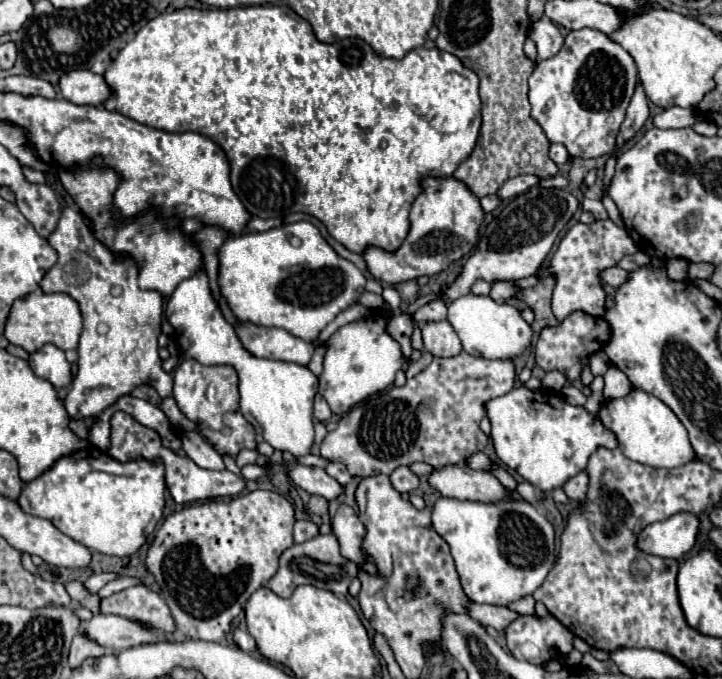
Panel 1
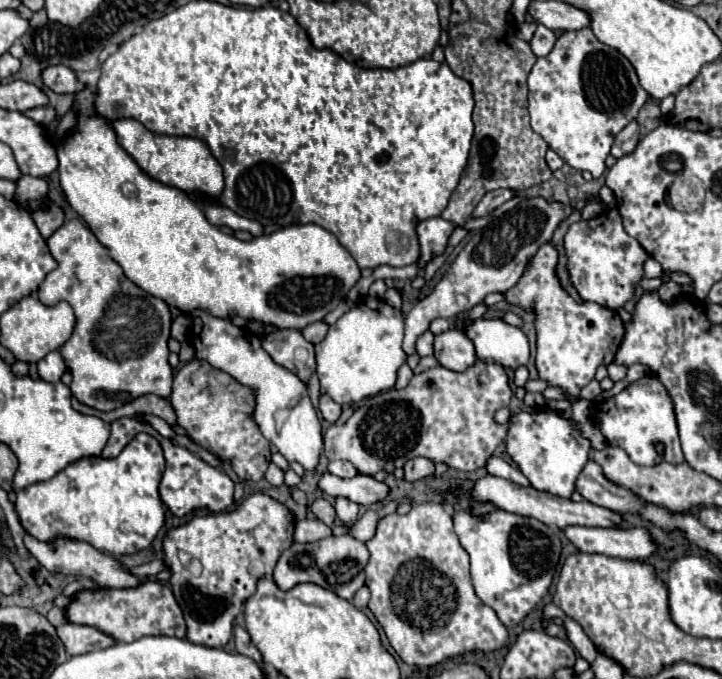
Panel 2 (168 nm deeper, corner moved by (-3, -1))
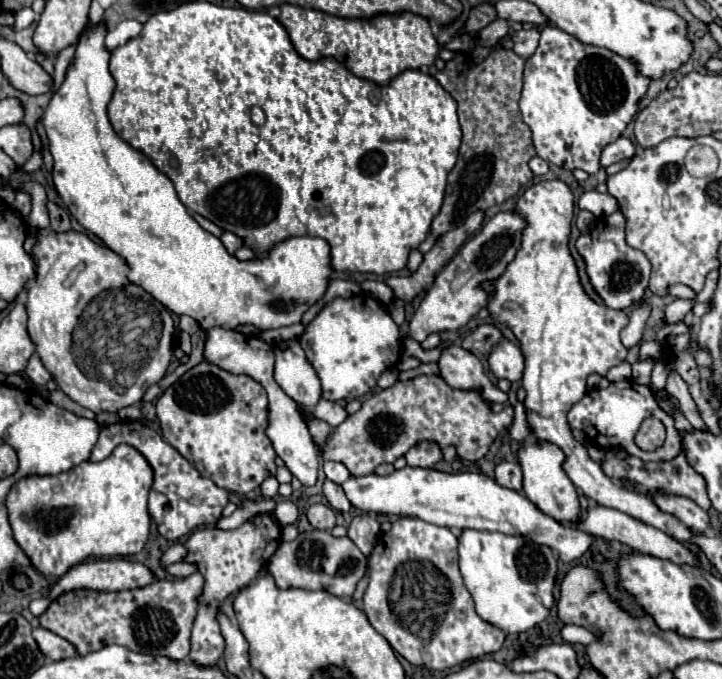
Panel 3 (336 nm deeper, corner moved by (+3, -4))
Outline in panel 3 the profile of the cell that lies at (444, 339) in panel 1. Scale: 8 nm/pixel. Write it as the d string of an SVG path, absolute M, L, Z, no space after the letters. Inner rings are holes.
M460 346L446 348L438 360L438 366L444 382L456 390L480 390L480 396L488 402L502 404L508 400L508 396L484 374L480 360Z

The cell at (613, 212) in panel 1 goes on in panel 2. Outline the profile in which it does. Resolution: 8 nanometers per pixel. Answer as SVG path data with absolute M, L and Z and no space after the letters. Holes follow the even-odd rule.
M592 29L566 31L554 49L536 61L528 75L528 113L532 129L570 167L590 171L598 179L606 171L606 157L614 137L636 119L648 93L640 87L626 57L602 45Z

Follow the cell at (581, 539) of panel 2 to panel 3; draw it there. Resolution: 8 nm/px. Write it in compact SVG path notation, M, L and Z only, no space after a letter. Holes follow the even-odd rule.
M404 466L388 476L350 476L342 484L350 504L362 512L386 514L386 516L412 516L424 522L460 528L460 530L488 530L512 536L524 536L536 544L550 546L560 560L572 562L580 558L588 546L590 536L576 526L558 524L532 504L522 492L500 486L494 478L476 472L440 472L434 468L412 468Z

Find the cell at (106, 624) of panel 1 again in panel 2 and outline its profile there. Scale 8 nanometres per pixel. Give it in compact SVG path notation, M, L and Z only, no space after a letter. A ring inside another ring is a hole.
M74 623L60 625L58 637L62 639L68 655L82 655L82 653L90 653L96 649L106 649L106 647L118 643L118 641L114 641L114 637L102 633L96 627L74 625Z

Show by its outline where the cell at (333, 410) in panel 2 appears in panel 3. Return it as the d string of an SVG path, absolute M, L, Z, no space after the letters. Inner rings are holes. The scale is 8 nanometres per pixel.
M322 398L316 404L316 408L314 408L314 416L336 428L336 426L340 426L348 418L348 412L346 412L342 402L330 402L330 400Z

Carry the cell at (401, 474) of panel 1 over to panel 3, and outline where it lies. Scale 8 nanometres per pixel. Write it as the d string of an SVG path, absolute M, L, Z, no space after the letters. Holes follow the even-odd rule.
M420 442L416 448L410 448L406 452L408 466L420 466L420 468L432 468L438 460L442 460L442 448L440 444L432 442Z

